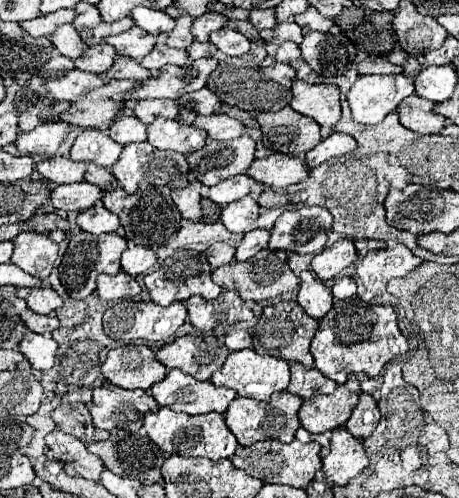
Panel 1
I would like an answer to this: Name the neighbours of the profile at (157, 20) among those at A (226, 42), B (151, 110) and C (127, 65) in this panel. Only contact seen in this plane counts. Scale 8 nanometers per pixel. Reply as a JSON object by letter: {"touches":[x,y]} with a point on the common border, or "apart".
{"A":"apart","B":"apart","C":"apart"}

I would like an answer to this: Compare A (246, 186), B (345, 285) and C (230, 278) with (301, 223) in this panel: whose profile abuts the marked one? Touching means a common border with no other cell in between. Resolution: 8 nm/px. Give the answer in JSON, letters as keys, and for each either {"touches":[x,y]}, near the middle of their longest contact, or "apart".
{"A":"apart","B":"apart","C":{"touches":[276,250]}}

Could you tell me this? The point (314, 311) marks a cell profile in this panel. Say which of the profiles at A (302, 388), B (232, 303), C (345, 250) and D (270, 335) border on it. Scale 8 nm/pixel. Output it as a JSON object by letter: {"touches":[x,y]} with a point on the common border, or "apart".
{"A":"apart","B":"apart","C":{"touches":[317,275]},"D":{"touches":[305,311]}}

